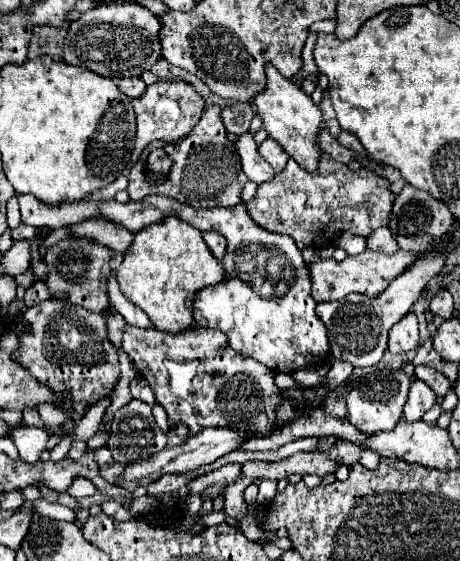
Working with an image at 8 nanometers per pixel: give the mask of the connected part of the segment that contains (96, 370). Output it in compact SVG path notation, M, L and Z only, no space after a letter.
M48 299L26 309L22 315L22 323L28 323L28 327L32 325L32 331L28 331L24 339L20 339L20 351L16 351L16 363L28 367L28 371L32 371L32 377L40 379L40 383L48 383L52 391L70 391L68 395L72 395L74 413L86 415L96 401L112 393L120 377L120 367L118 367L118 351L112 349L112 343L108 343L106 333L108 329L102 313L94 313L84 307L72 307L72 303Z

